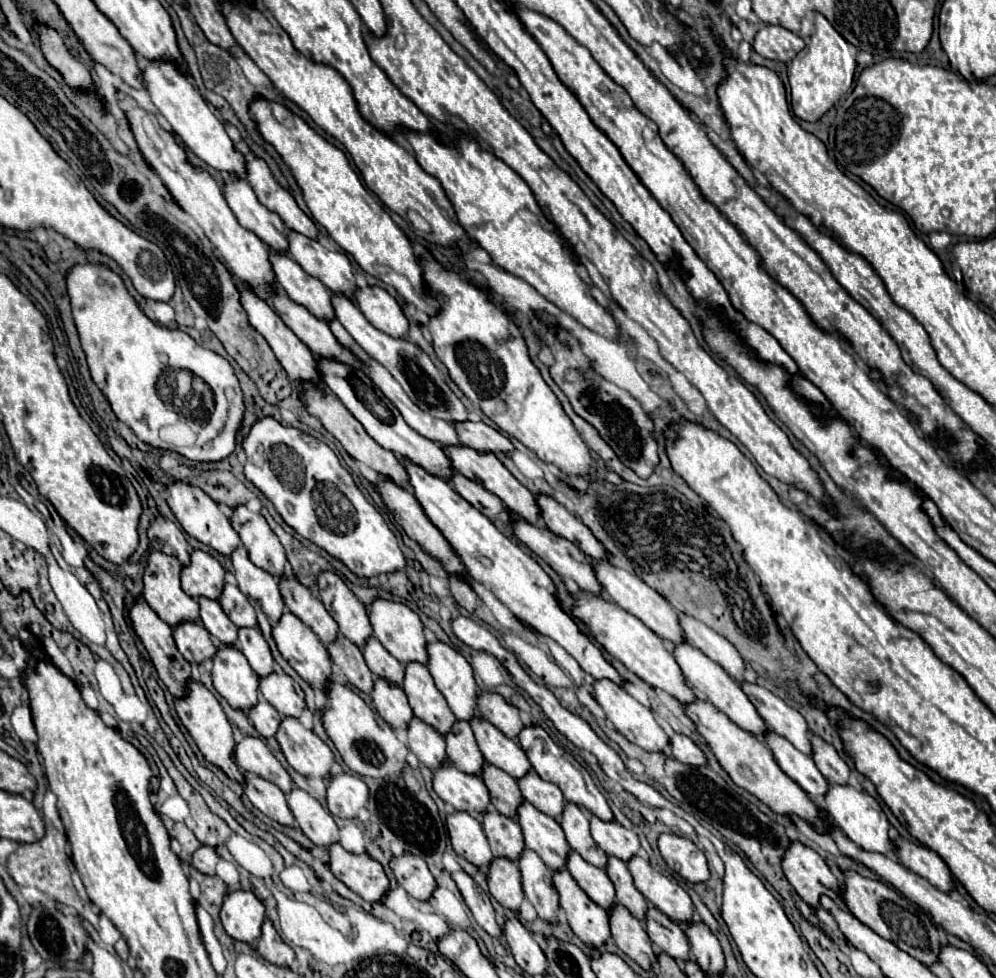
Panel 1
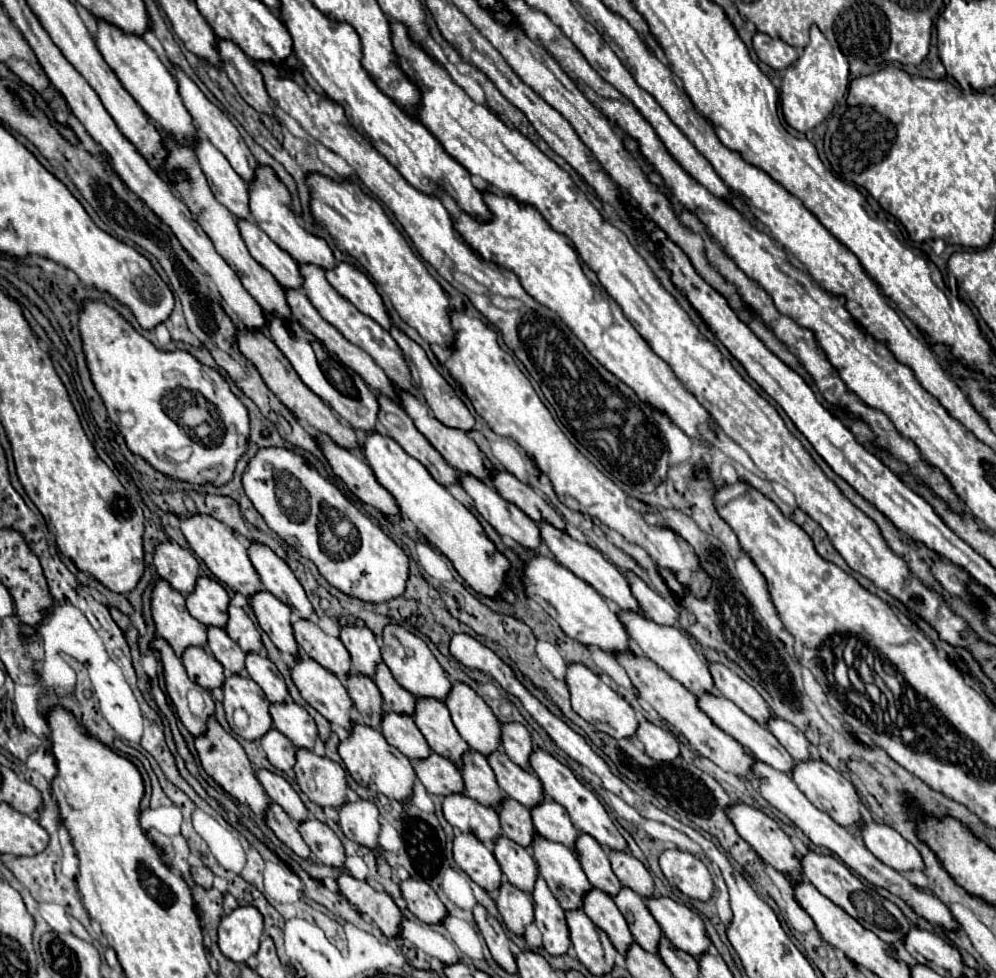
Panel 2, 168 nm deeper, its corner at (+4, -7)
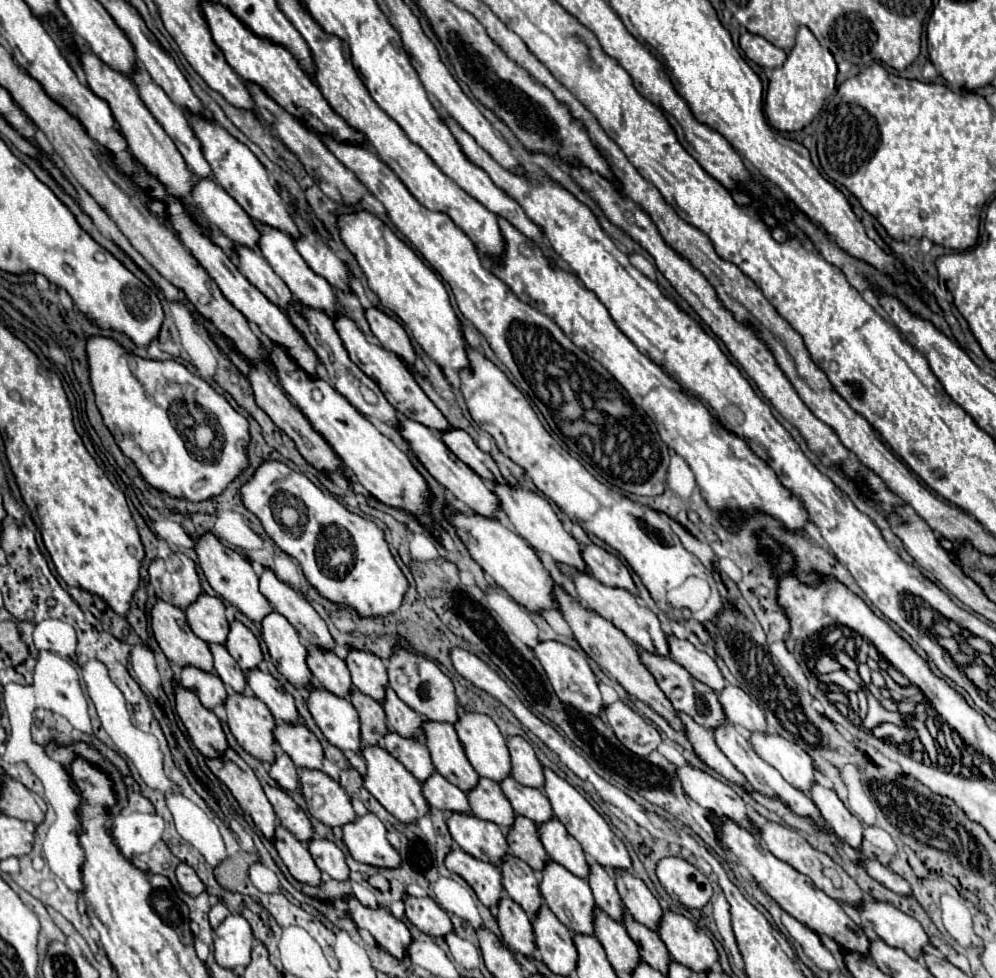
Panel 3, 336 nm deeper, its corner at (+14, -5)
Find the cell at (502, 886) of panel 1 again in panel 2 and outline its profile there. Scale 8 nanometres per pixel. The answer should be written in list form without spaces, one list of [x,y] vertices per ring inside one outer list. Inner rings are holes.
[[[506,880],[500,886],[500,896],[496,900],[496,906],[506,928],[516,936],[524,936],[526,926],[534,922],[534,908],[530,896]]]

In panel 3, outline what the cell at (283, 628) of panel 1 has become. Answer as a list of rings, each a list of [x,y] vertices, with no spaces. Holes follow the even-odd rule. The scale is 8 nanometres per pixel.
[[[314,684],[308,688],[308,692],[308,710],[326,740],[340,750],[360,752],[360,722],[350,700],[334,696],[332,692],[326,692],[326,688],[316,688]]]

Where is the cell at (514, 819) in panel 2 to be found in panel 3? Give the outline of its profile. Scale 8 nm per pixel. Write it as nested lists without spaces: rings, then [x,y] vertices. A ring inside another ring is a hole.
[[[516,814],[514,824],[512,824],[510,832],[506,834],[506,842],[508,842],[510,854],[524,860],[530,868],[534,868],[534,870],[544,868],[548,854],[538,838],[536,824],[532,820],[526,820],[526,816]]]

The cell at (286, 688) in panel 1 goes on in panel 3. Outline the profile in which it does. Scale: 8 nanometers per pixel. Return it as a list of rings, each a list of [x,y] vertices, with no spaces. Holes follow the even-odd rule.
[[[276,724],[274,738],[278,746],[294,760],[296,768],[322,768],[322,746],[306,724]]]

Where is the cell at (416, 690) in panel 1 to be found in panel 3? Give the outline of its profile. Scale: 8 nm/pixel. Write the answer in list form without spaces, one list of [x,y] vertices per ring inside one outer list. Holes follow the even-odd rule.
[[[424,720],[420,728],[424,732],[424,738],[426,738],[424,742],[426,742],[426,748],[430,750],[434,768],[454,786],[468,792],[478,782],[478,774],[470,766],[454,726],[446,722]]]

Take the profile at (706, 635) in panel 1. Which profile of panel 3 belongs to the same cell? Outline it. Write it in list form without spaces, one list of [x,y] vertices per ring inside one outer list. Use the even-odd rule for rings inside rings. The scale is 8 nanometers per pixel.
[[[592,544],[582,548],[582,556],[596,580],[600,580],[602,584],[610,584],[612,588],[626,588],[626,592],[638,596],[638,588],[634,586],[628,568],[614,554]]]

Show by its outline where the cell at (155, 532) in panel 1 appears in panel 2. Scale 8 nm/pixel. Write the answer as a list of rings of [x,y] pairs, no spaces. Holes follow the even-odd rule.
[[[164,542],[156,546],[154,566],[162,580],[166,580],[182,596],[194,592],[200,576],[200,564],[190,550],[180,548],[176,542]]]

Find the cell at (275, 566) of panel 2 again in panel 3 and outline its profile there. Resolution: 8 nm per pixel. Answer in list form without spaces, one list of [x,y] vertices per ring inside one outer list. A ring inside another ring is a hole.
[[[264,568],[260,576],[260,592],[266,596],[270,606],[296,628],[304,642],[332,650],[332,636],[326,622],[316,614],[306,598],[298,596],[296,590],[278,580],[270,568]]]

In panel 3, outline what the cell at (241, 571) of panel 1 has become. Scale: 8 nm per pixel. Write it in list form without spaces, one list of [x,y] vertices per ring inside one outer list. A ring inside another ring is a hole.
[[[270,612],[260,622],[262,640],[268,646],[272,664],[296,688],[308,688],[312,674],[306,666],[306,646],[292,624],[278,612]]]

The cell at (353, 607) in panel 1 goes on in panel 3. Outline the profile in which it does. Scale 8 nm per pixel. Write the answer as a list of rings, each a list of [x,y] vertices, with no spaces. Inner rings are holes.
[[[348,646],[348,658],[346,658],[348,670],[352,674],[352,684],[356,690],[372,696],[374,700],[384,700],[384,686],[388,684],[386,666],[382,658],[368,650],[358,650],[354,646]]]

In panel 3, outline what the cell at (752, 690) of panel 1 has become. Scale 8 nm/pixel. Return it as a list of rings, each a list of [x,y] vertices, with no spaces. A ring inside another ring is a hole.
[[[668,636],[668,644],[670,644],[670,658],[674,662],[684,666],[696,680],[710,686],[714,692],[722,692],[726,682],[722,678],[720,668],[706,652],[702,652],[702,650],[694,648],[690,642],[678,640],[674,636]]]

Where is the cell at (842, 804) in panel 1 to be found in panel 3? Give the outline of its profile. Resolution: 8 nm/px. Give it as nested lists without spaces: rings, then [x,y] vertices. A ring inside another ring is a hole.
[[[758,732],[752,734],[750,742],[756,754],[774,766],[788,784],[800,792],[810,794],[810,784],[816,784],[816,766],[814,760],[798,744],[788,742],[782,736]]]

